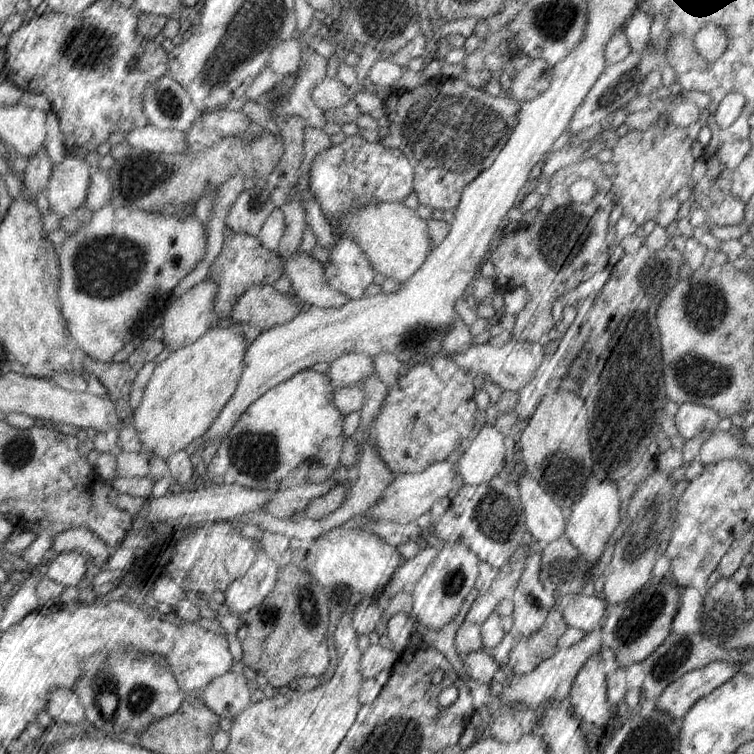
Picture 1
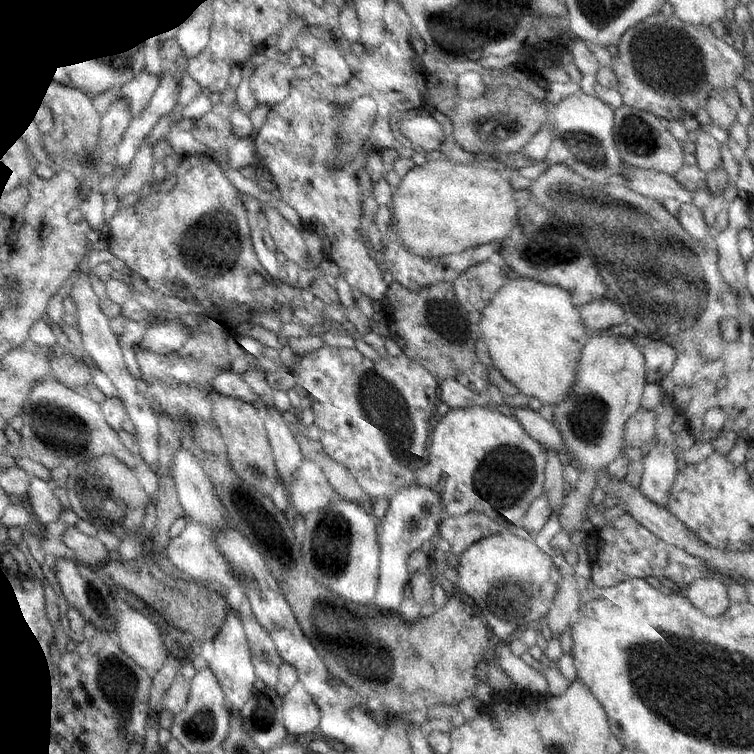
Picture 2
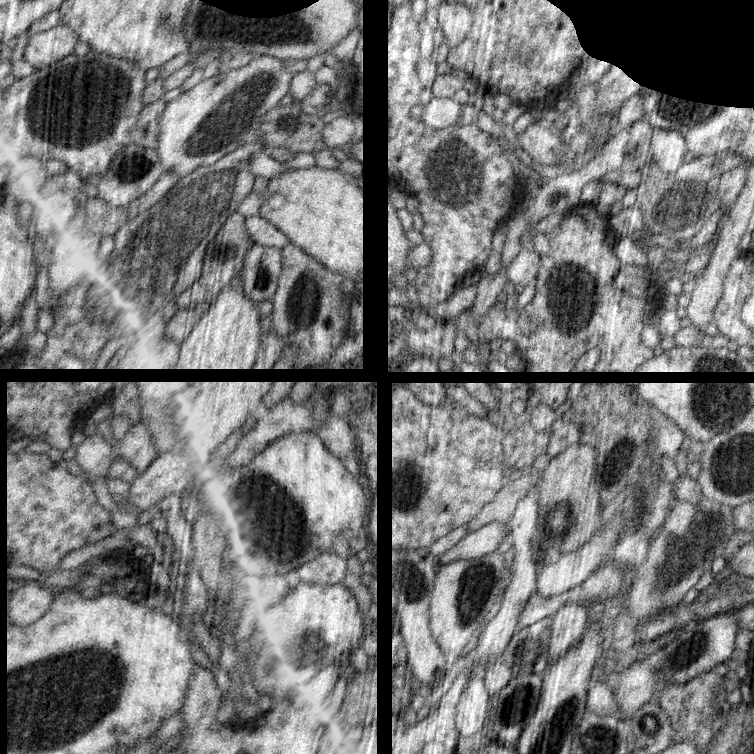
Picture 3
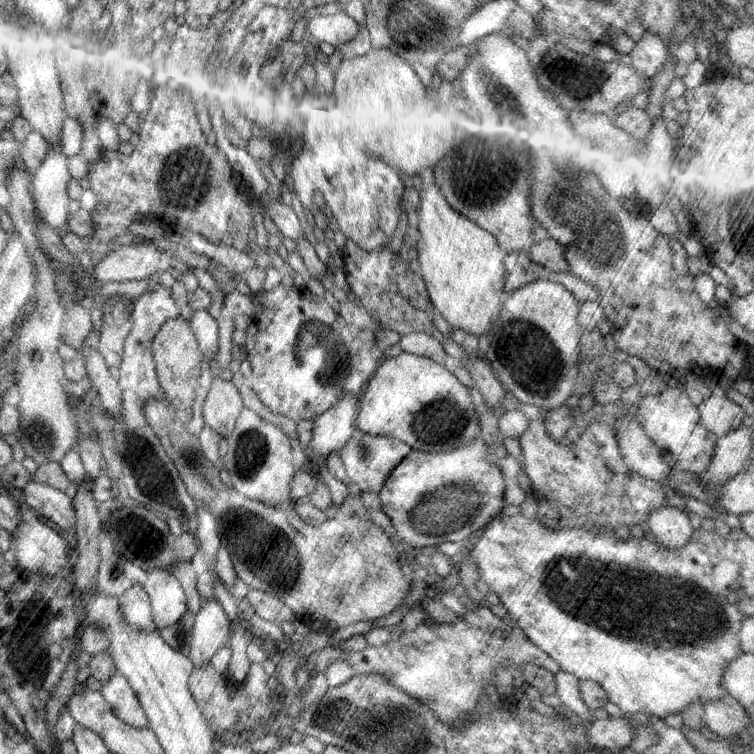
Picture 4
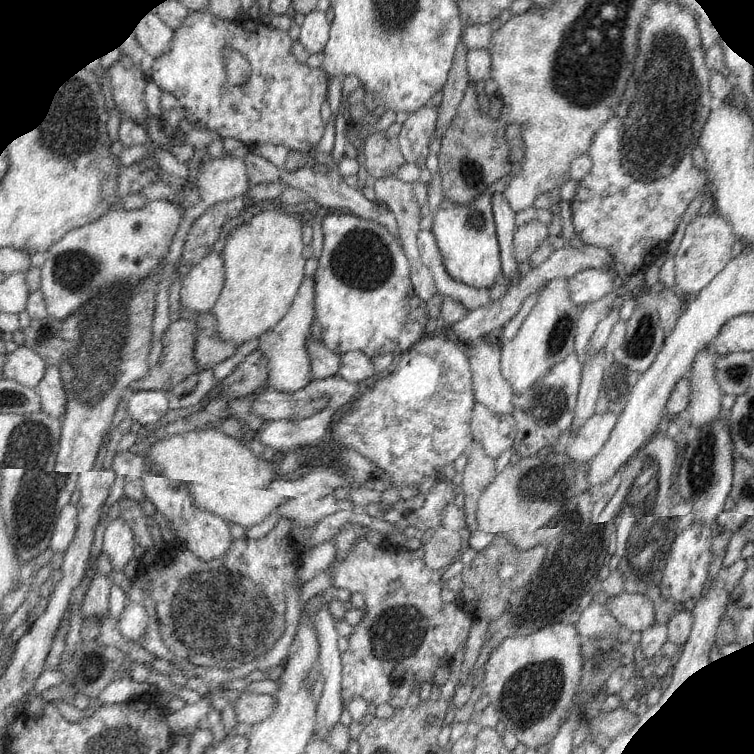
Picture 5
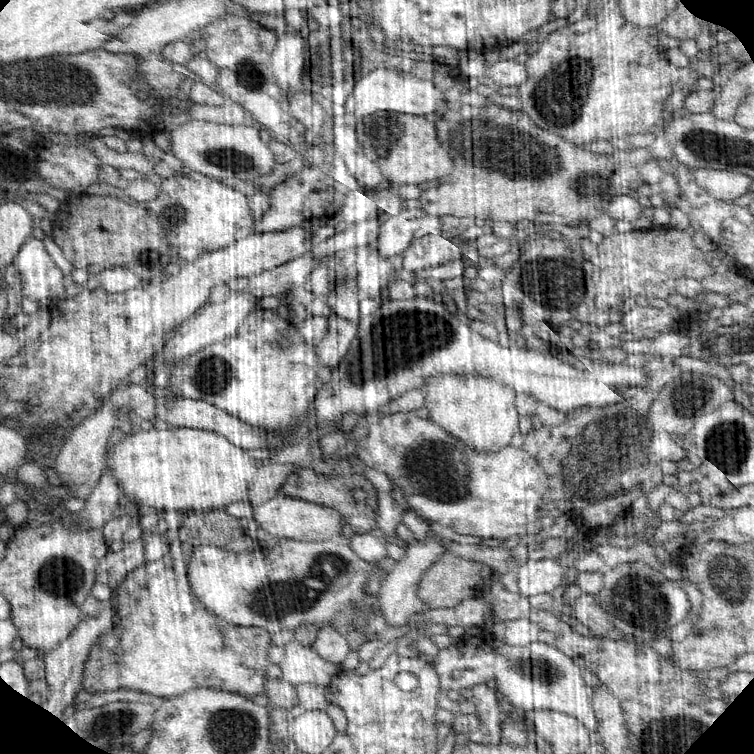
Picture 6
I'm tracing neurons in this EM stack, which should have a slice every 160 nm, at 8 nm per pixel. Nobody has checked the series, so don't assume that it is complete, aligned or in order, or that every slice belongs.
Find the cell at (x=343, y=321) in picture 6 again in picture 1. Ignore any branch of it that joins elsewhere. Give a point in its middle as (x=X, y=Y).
(x=350, y=369)

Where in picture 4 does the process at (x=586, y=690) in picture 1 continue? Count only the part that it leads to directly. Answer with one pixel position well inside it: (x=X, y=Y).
(x=118, y=695)

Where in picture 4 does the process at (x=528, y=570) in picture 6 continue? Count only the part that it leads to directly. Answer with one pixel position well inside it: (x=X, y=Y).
(x=336, y=30)

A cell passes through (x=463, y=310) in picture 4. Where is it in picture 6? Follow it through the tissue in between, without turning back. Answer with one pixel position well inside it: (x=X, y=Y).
(x=189, y=469)

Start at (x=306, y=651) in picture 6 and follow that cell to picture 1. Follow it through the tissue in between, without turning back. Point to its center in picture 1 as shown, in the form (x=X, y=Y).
(x=68, y=187)

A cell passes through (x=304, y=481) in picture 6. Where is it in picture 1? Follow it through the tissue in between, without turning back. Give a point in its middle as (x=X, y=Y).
(x=244, y=263)

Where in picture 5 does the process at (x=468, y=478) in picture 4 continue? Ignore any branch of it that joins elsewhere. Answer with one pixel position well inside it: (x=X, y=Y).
(x=467, y=242)

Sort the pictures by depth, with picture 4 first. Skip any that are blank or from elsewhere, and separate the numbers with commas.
4, 2, 3, 5, 1, 6

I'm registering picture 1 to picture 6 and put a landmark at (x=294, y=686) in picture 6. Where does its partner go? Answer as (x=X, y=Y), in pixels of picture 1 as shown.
(x=51, y=195)

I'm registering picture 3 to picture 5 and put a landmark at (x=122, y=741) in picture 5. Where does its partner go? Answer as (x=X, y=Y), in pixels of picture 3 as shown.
(x=504, y=52)

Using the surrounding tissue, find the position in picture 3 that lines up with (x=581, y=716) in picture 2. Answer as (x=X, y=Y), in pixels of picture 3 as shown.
(x=205, y=735)

